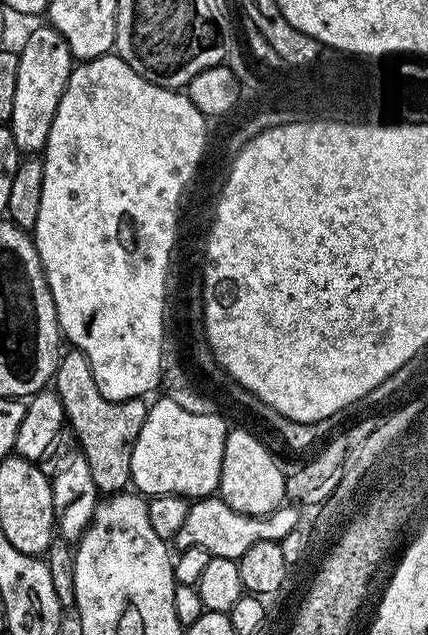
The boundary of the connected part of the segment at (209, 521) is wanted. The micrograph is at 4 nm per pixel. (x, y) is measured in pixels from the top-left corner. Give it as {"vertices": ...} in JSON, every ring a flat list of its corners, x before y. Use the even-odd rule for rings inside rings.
{"vertices":[[220,497,196,499,190,503,188,517,184,517,184,525,180,525,180,533,174,535,172,543,178,549,199,547,208,549,212,557,239,559,256,541,279,541,299,530,298,511,297,506,283,505,267,515,245,515,229,507]]}

